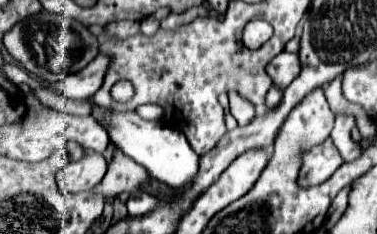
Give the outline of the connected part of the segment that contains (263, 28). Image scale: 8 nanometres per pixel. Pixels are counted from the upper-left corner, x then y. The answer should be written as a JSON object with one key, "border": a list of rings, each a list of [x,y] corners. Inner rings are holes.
{"border":[[[255,19],[251,21],[245,29],[243,29],[243,37],[241,37],[241,43],[247,47],[247,49],[259,49],[263,45],[263,41],[269,41],[273,35],[273,27],[263,21],[263,19]]]}

